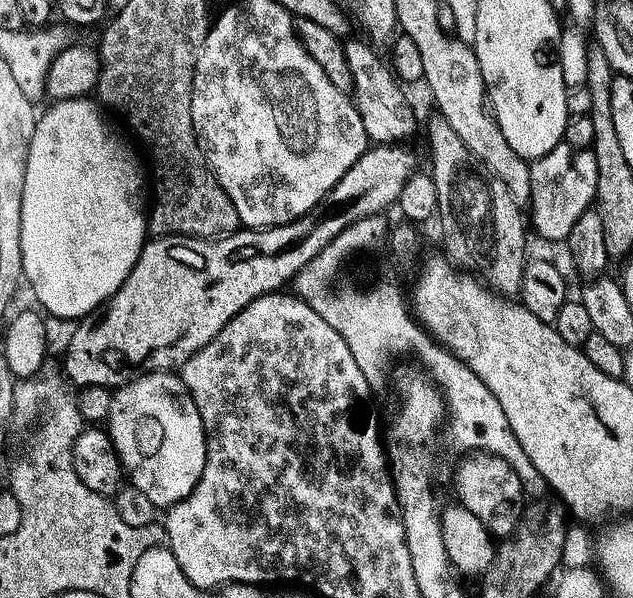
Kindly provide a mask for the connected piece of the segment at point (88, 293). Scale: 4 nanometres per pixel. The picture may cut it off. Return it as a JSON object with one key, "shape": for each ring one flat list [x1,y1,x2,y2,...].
{"shape":[[89,97,72,98,66,102,55,102,50,106,51,110,39,117,38,127,32,140,30,155,27,160,27,176,24,180,23,192,23,272,28,286,34,289,40,305,46,309,45,313,52,317,71,318,85,320,109,300,124,284,124,280,132,272,132,268,138,263,143,248,148,241,148,210,142,206,142,189,147,189,148,182,142,179,142,166,138,158,106,127,102,119,103,111]]}

